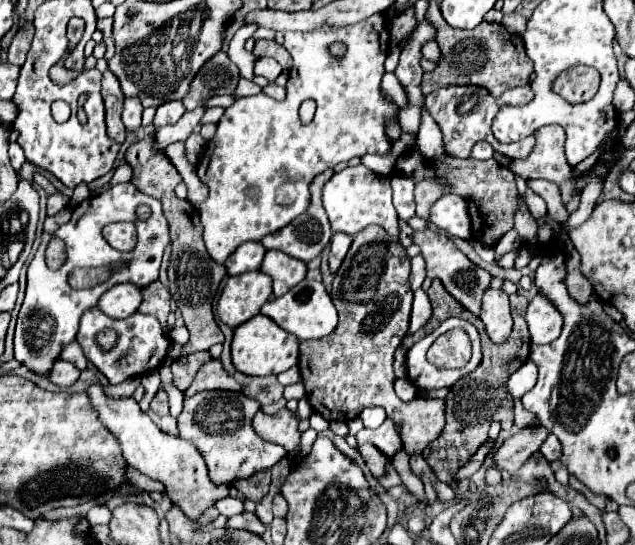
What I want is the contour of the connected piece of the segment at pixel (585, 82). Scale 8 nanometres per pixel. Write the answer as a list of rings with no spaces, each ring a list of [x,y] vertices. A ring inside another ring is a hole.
[[[571,66],[563,70],[555,78],[553,85],[554,92],[568,102],[587,102],[597,94],[597,88],[599,88],[599,72],[587,66]]]

